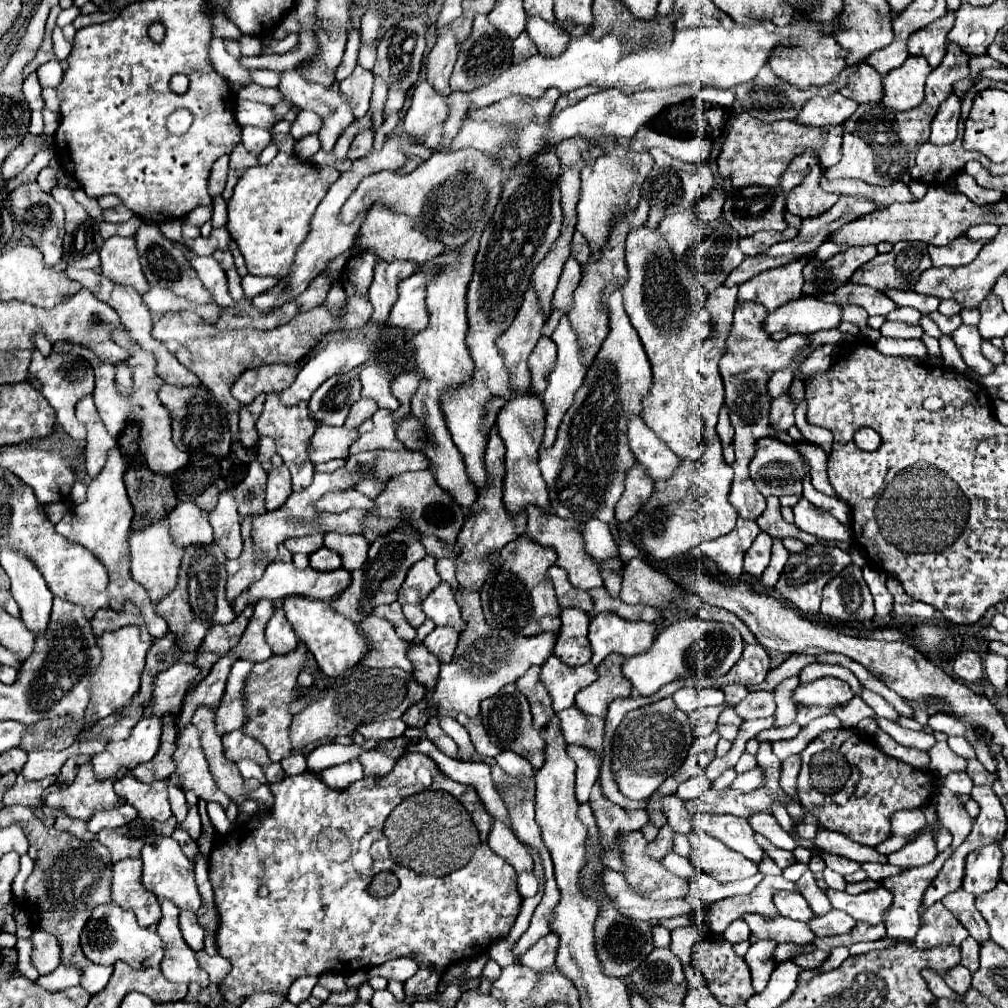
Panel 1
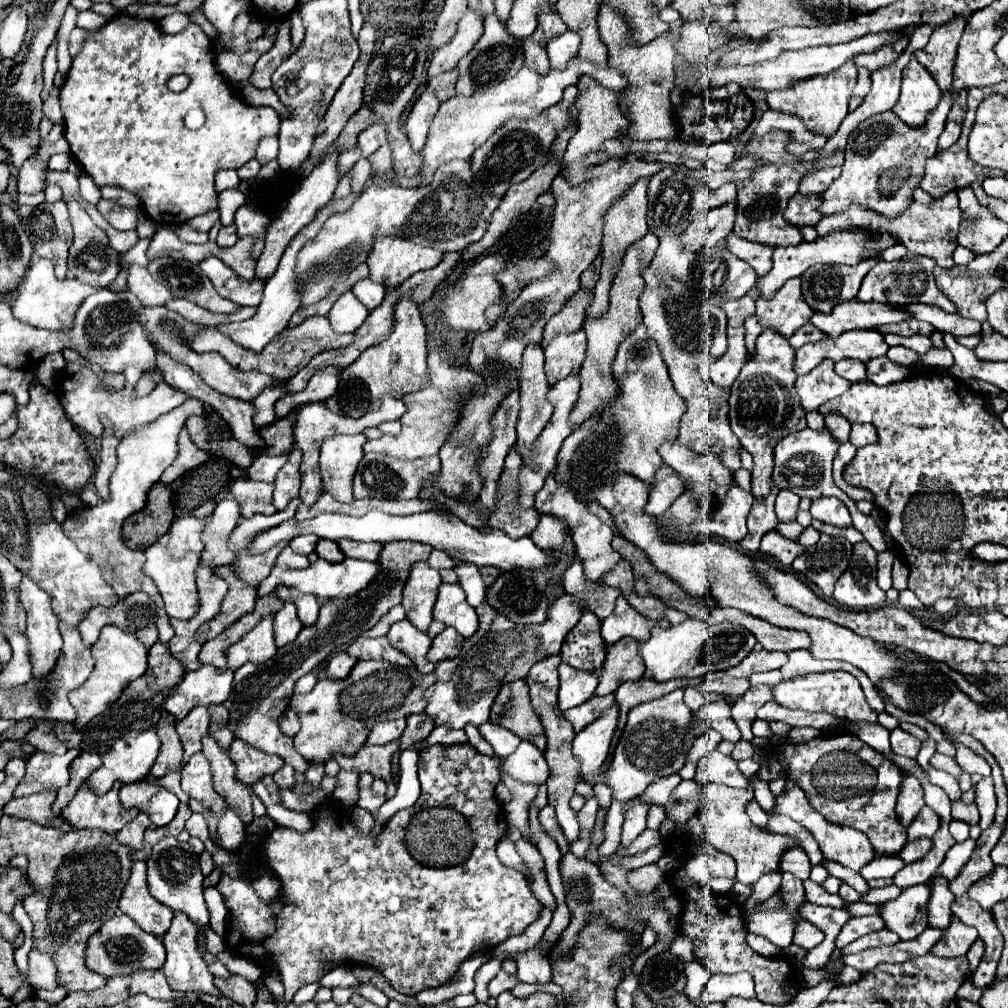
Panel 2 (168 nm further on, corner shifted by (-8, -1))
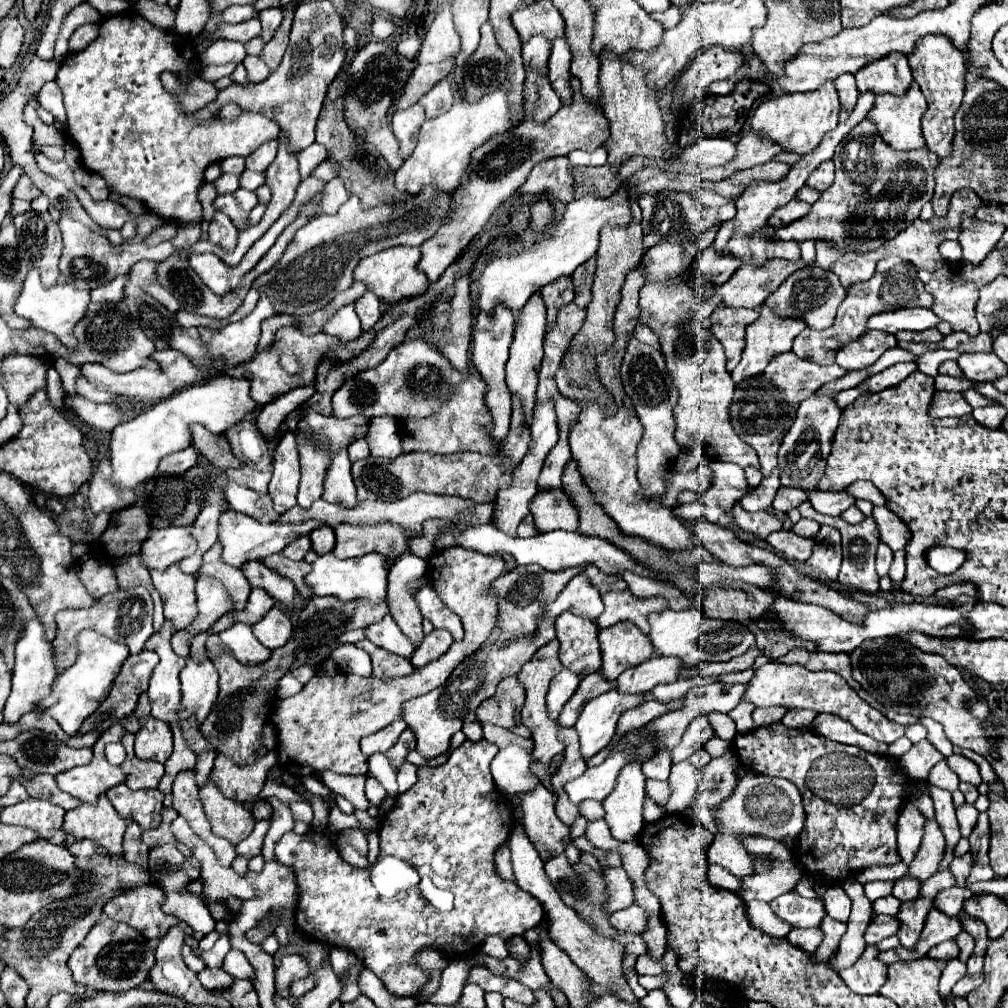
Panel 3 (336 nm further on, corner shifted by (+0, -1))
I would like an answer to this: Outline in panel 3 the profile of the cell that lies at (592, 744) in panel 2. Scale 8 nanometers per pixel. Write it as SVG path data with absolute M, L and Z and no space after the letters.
M617 690L605 692L595 700L589 700L575 724L581 742L583 760L589 760L599 750L603 750L615 734L619 716L625 710L635 708L639 704L641 704L639 694L621 694Z

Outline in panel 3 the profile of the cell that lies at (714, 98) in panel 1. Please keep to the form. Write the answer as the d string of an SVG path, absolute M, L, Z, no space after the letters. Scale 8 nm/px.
M719 80L719 82L713 82L711 86L709 86L709 92L711 94L721 94L721 96L725 96L725 94L729 94L731 90L733 90L733 80Z

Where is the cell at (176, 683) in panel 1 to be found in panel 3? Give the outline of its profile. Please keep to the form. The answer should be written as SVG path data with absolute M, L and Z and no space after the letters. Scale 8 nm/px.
M187 658L187 666L181 670L181 704L187 714L199 712L199 722L205 720L207 712L217 700L217 670L211 660L201 664Z

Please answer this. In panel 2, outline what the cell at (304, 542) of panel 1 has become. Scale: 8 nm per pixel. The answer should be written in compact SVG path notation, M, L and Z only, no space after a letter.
M297 536L297 538L293 538L293 540L289 542L289 546L293 548L293 552L307 556L307 554L311 554L311 552L315 550L317 538L315 538L315 536Z

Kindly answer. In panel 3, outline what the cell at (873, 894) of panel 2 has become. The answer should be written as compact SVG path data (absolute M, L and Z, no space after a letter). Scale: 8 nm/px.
M901 878L901 880L895 880L893 884L893 892L891 892L895 898L899 898L901 902L907 902L907 900L915 900L917 894L919 894L919 882L913 880L913 878Z

